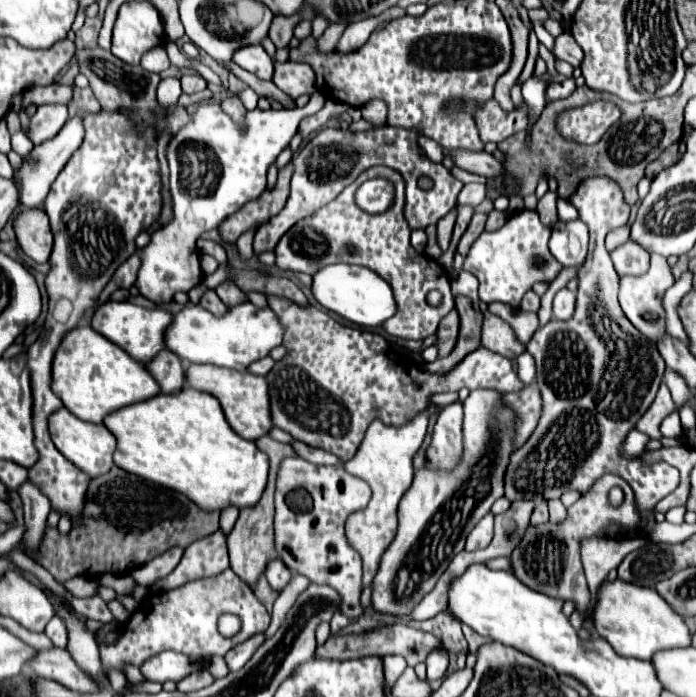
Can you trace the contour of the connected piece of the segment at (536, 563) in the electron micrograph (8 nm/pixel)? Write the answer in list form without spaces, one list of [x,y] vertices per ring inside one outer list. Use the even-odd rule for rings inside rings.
[[[606,474],[602,480],[598,480],[594,484],[594,488],[584,494],[576,504],[572,504],[568,508],[568,518],[564,524],[556,526],[556,524],[542,524],[538,528],[530,526],[530,532],[526,532],[526,538],[522,538],[522,542],[518,544],[518,548],[514,550],[514,554],[510,556],[512,560],[512,570],[514,576],[526,584],[528,588],[548,594],[550,598],[560,598],[560,600],[570,600],[574,602],[574,610],[580,614],[588,614],[588,606],[590,606],[590,592],[586,586],[586,578],[584,578],[584,570],[582,570],[582,562],[580,562],[580,546],[578,540],[580,538],[588,538],[588,536],[596,536],[600,530],[608,528],[610,524],[618,522],[624,528],[636,528],[640,522],[640,514],[634,506],[634,496],[632,496],[632,488],[618,476],[614,474]],[[618,486],[624,492],[624,500],[620,506],[612,506],[610,504],[610,490]]]

